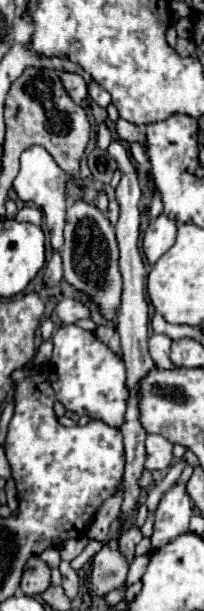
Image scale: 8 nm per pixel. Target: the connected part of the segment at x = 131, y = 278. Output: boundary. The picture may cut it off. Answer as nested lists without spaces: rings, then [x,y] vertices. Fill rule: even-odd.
[[[111,140],[107,152],[117,160],[117,166],[121,170],[121,182],[117,186],[117,200],[121,204],[121,216],[117,222],[117,242],[119,242],[119,250],[121,250],[121,258],[119,258],[119,270],[123,274],[123,296],[121,296],[121,308],[119,308],[119,316],[117,316],[117,332],[121,336],[121,352],[123,352],[123,362],[127,366],[127,384],[129,388],[135,388],[139,384],[139,380],[155,366],[149,350],[147,350],[147,302],[145,302],[145,266],[139,254],[139,198],[141,198],[141,188],[137,182],[137,172],[135,166],[131,162],[131,156],[127,152],[127,148],[121,146],[121,142]]]

